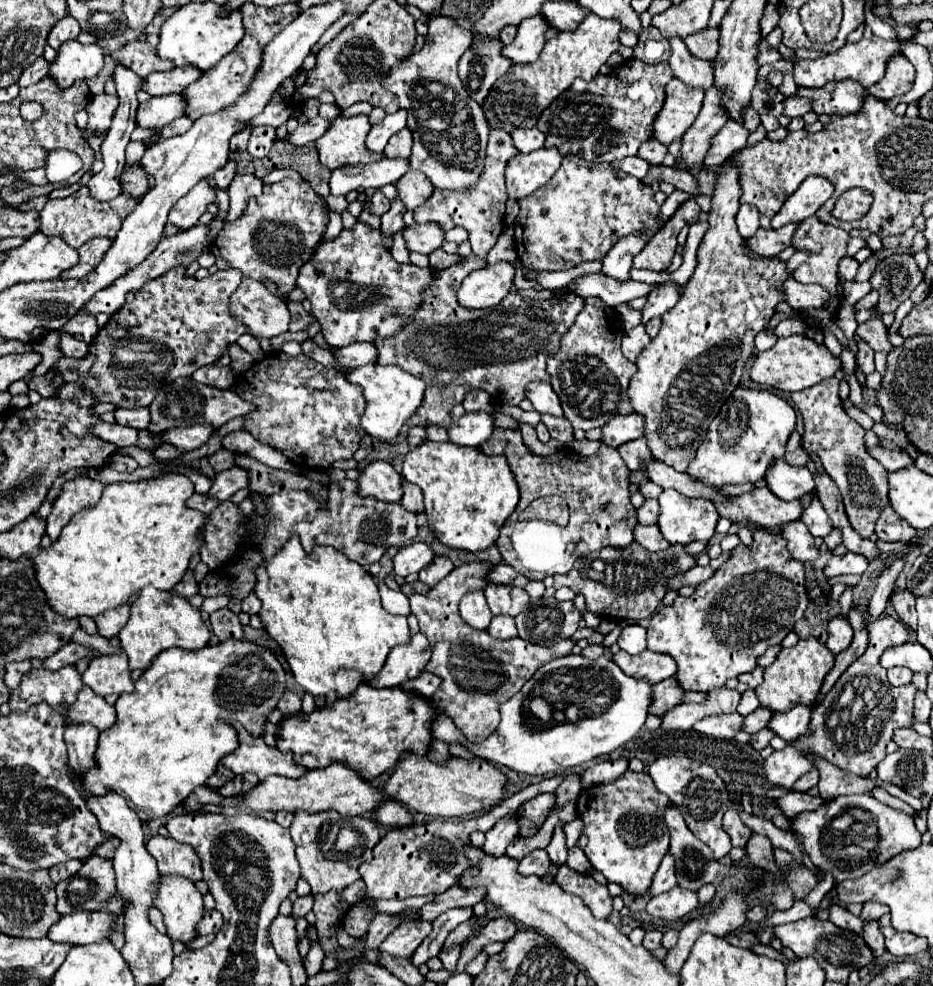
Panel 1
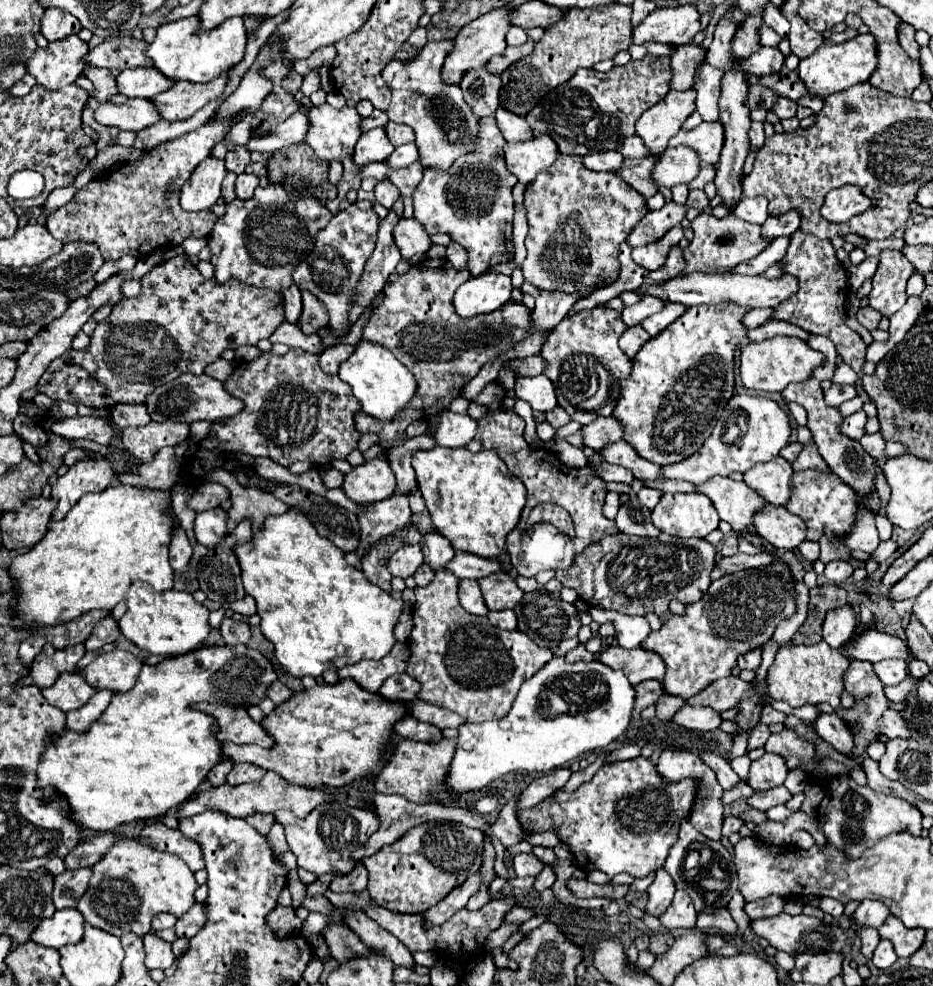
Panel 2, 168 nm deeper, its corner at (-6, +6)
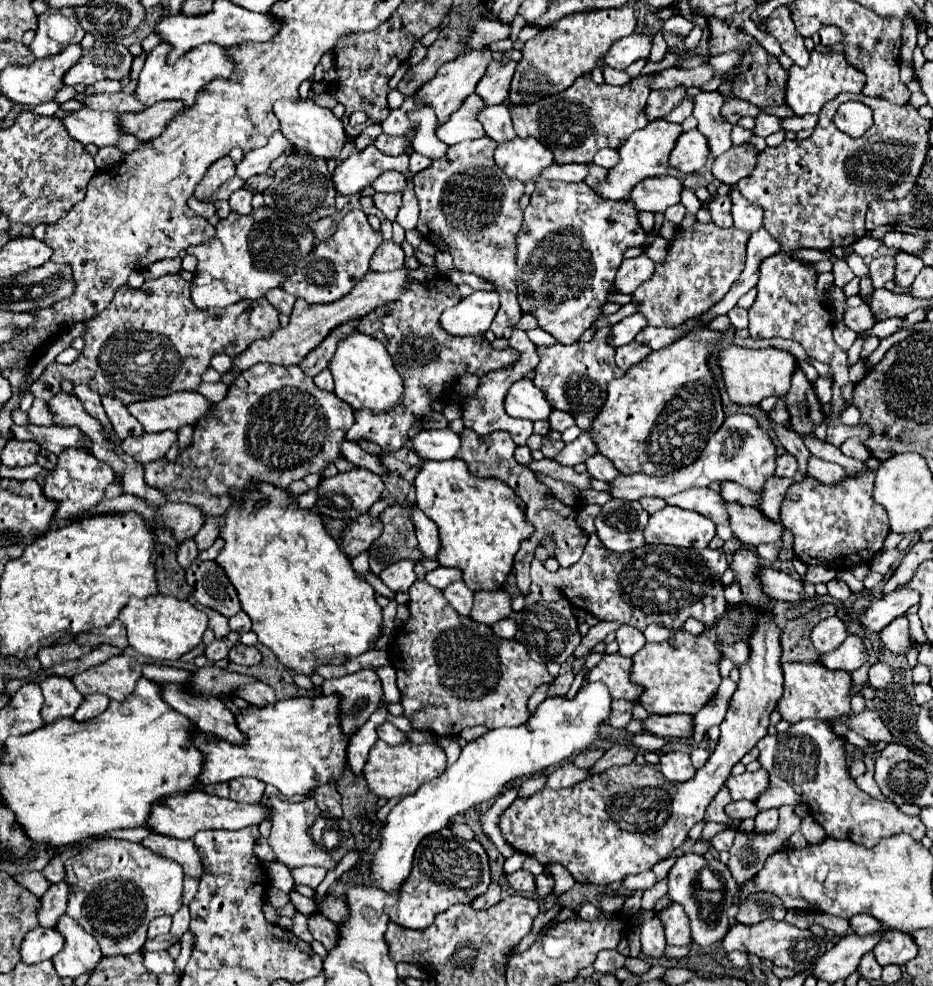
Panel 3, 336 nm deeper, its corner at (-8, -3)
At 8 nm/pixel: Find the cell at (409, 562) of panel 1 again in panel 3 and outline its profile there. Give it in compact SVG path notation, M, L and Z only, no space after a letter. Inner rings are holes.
M402 560L396 562L380 572L380 580L392 590L392 592L408 592L412 582L416 580L414 574L414 562L412 560Z

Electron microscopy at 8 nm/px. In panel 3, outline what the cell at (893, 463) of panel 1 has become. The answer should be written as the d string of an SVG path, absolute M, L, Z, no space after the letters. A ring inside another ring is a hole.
M848 438L848 440L840 446L840 450L842 450L846 456L858 458L858 460L868 460L868 458L872 456L872 452L870 452L860 440L856 440L856 438Z

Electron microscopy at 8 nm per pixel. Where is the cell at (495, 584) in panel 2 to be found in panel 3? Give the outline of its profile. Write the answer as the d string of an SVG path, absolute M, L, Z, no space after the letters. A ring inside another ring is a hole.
M504 588L498 590L480 590L474 596L474 608L470 618L482 624L492 626L498 620L512 616L512 598Z

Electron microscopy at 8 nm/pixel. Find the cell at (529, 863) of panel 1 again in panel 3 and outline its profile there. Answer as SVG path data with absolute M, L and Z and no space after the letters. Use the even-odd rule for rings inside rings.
M516 870L514 874L508 876L508 882L516 892L534 892L536 890L534 874L530 874L528 870Z

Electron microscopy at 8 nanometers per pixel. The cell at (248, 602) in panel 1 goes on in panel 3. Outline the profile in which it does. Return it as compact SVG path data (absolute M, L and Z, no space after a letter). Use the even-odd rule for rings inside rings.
M240 610L236 616L230 618L230 630L234 630L234 632L244 634L244 632L248 632L250 628L252 628L252 620L250 620L250 616L248 616L246 612Z

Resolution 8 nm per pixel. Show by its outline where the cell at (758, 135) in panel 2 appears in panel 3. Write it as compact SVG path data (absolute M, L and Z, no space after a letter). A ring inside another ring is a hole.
M742 144L742 146L732 146L726 150L722 156L714 160L712 174L724 182L734 186L738 180L750 176L750 172L756 168L758 160L758 150L752 144Z

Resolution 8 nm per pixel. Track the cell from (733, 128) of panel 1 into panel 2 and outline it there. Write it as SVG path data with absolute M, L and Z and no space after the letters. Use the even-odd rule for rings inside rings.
M700 123L690 131L680 131L676 137L670 139L670 147L692 147L702 163L716 165L724 143L724 129L722 123Z

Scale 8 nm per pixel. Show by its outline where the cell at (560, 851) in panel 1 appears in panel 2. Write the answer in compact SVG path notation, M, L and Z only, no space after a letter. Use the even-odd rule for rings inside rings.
M544 867L544 871L542 871L542 873L536 877L534 889L540 893L540 891L544 891L544 889L550 889L554 881L556 881L556 877L554 877L554 871L552 871L550 867Z

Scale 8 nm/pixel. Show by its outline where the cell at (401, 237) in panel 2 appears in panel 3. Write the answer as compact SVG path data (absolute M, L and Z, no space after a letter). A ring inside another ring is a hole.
M386 240L382 246L378 246L378 250L374 252L372 260L370 260L370 268L374 272L388 272L388 270L400 270L404 266L406 254L402 250L400 244L396 244L394 240Z

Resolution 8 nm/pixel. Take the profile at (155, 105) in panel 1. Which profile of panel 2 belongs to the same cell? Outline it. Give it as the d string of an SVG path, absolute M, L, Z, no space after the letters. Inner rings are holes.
M128 99L124 105L100 105L94 111L94 119L106 127L116 127L120 131L140 131L160 121L160 115L156 113L152 101Z

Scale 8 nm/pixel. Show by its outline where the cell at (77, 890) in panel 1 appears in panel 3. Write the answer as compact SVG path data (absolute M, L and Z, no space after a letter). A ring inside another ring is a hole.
M58 882L48 888L48 892L44 894L44 906L38 912L40 926L54 928L58 924L58 918L66 914L68 896L70 896L70 884L66 882Z

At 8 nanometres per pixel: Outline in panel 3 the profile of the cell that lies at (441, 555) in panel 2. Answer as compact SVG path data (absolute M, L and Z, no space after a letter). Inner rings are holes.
M414 508L412 520L414 520L414 526L416 526L418 548L420 548L420 552L422 552L422 558L438 560L438 554L440 554L442 544L440 544L440 538L438 538L438 528L436 528L436 524L434 524L420 508Z

